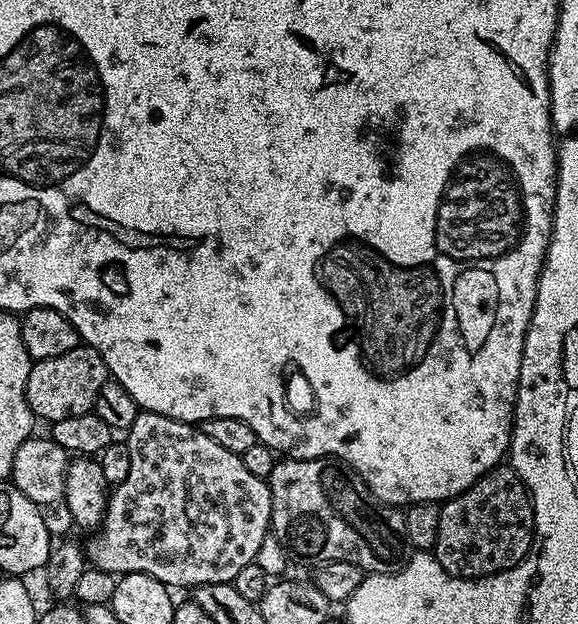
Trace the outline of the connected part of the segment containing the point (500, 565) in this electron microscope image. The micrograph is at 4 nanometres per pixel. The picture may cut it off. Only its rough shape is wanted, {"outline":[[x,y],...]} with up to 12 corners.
{"outline":[[502,462],[441,504],[431,549],[475,582],[524,560],[533,503]]}

